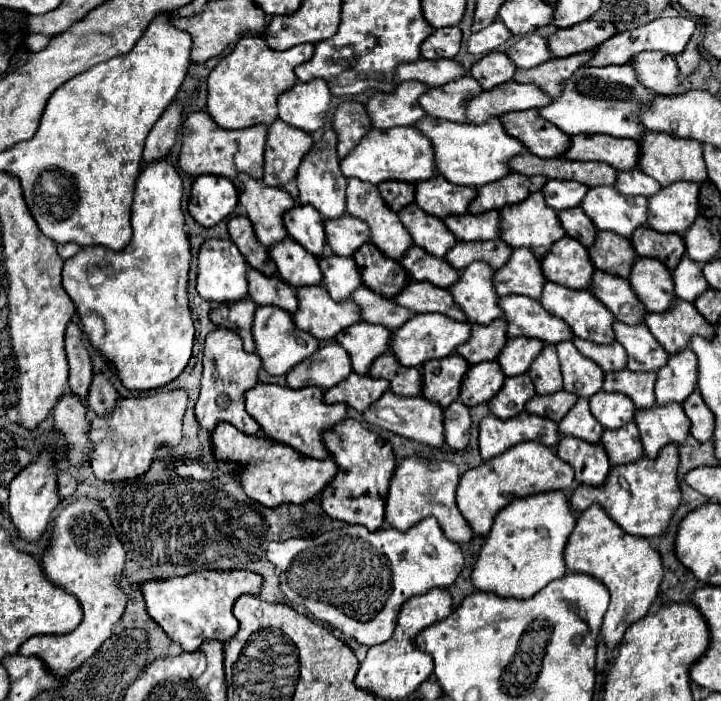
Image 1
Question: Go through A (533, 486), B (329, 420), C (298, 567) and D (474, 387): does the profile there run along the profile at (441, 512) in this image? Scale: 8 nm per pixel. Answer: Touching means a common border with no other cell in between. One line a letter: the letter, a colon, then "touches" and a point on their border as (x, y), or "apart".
A: touches (458, 507)
B: apart
C: touches (422, 520)
D: apart

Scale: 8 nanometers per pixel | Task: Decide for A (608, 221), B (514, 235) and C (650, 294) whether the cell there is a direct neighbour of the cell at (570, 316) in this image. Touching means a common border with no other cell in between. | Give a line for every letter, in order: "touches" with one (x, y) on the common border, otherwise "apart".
A: apart
B: apart
C: apart

